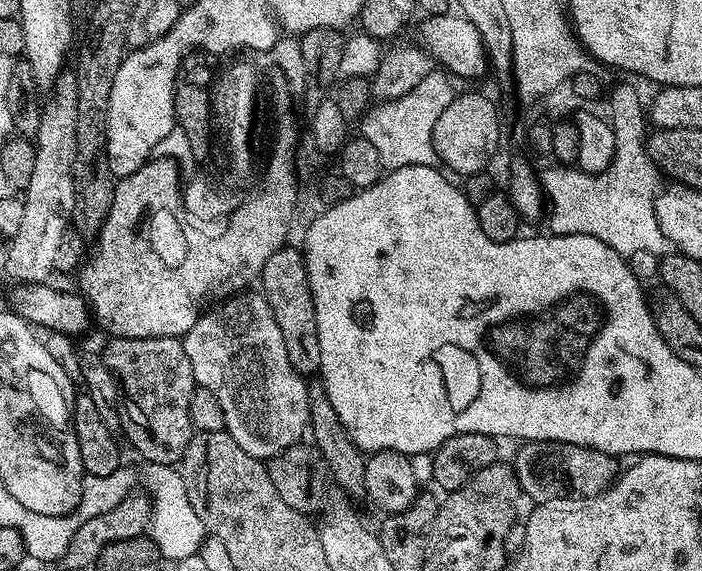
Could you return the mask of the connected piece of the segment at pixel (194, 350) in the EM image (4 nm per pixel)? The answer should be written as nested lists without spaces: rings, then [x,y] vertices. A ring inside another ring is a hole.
[[[245,290],[209,307],[182,339],[197,385],[211,392],[221,407],[224,415],[223,431],[229,432],[234,442],[246,450],[246,454],[267,462],[305,439],[309,431],[309,381],[296,372],[294,366],[290,366],[282,330],[278,330],[278,322],[266,298],[259,291],[252,291],[256,290]]]

